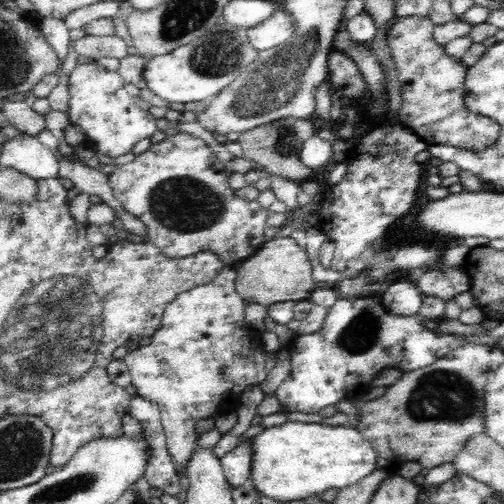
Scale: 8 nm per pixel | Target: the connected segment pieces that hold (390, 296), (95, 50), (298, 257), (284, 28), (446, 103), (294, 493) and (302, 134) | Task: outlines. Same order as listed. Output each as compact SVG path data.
M399 280L388 286L381 296L382 305L390 313L398 316L418 314L423 296L416 290L416 284L408 280Z
M87 35L86 38L74 40L74 50L81 60L95 62L99 58L126 58L128 44L117 35L95 37Z
M281 237L265 241L260 250L251 257L246 258L236 266L236 291L246 303L258 303L266 310L271 304L284 301L308 300L311 291L318 285L312 278L312 265L308 259L306 249L300 247L294 238Z
M282 10L246 29L250 43L257 51L284 47L293 32L293 20L288 12Z
M412 15L396 21L396 24L387 32L387 46L391 50L398 70L398 82L402 91L403 102L398 112L401 123L422 138L428 146L451 145L456 148L471 149L474 152L491 148L499 138L501 127L491 119L479 117L478 114L465 108L463 83L467 66L460 60L448 56L444 47L439 46L433 39L434 26L428 15L423 17Z
M286 421L264 429L252 438L252 472L249 485L259 494L290 502L304 500L330 488L356 484L376 470L376 451L356 427Z
M289 117L240 133L236 145L240 148L241 156L262 167L262 171L301 184L308 181L313 170L302 163L300 150L304 142L315 136L316 132L310 119Z

